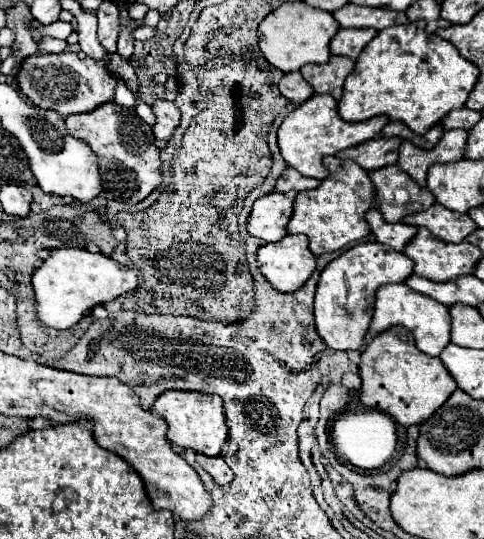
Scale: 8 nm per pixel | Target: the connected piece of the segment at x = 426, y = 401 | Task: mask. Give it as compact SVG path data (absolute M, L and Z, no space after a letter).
M396 327L397 334L385 330L377 334L361 352L359 376L363 380L359 400L379 412L389 414L397 424L411 426L425 422L457 388L451 374L439 358L417 350L412 334L404 327Z

